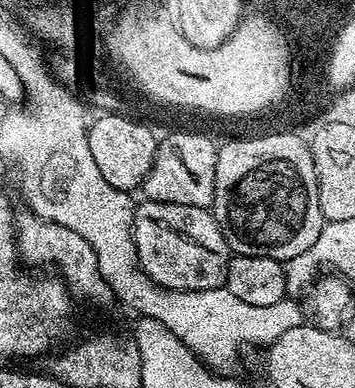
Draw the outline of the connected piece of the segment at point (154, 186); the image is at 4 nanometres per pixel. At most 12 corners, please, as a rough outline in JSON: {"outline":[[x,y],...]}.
{"outline":[[195,131],[158,140],[147,199],[210,208],[217,143]]}

